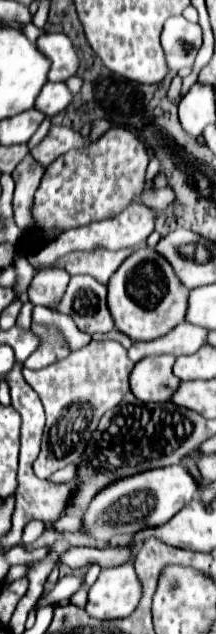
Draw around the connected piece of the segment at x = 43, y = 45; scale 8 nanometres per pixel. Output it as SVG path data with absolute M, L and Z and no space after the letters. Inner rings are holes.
M41 34L35 46L51 62L47 72L49 82L63 82L65 78L75 76L79 68L79 54L65 34Z

